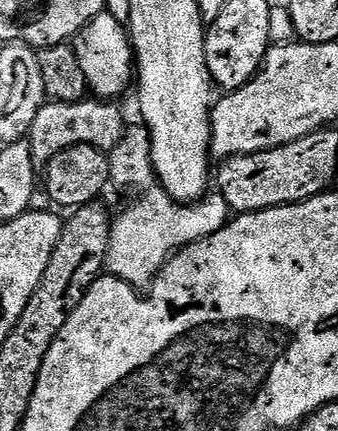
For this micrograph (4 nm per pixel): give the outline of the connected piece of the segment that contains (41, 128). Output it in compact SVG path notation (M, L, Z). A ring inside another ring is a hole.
M84 97L77 103L44 102L25 138L31 147L33 161L37 165L45 165L57 153L77 145L89 145L109 153L117 145L117 141L121 141L125 130L123 115L115 106L114 102L98 97Z

